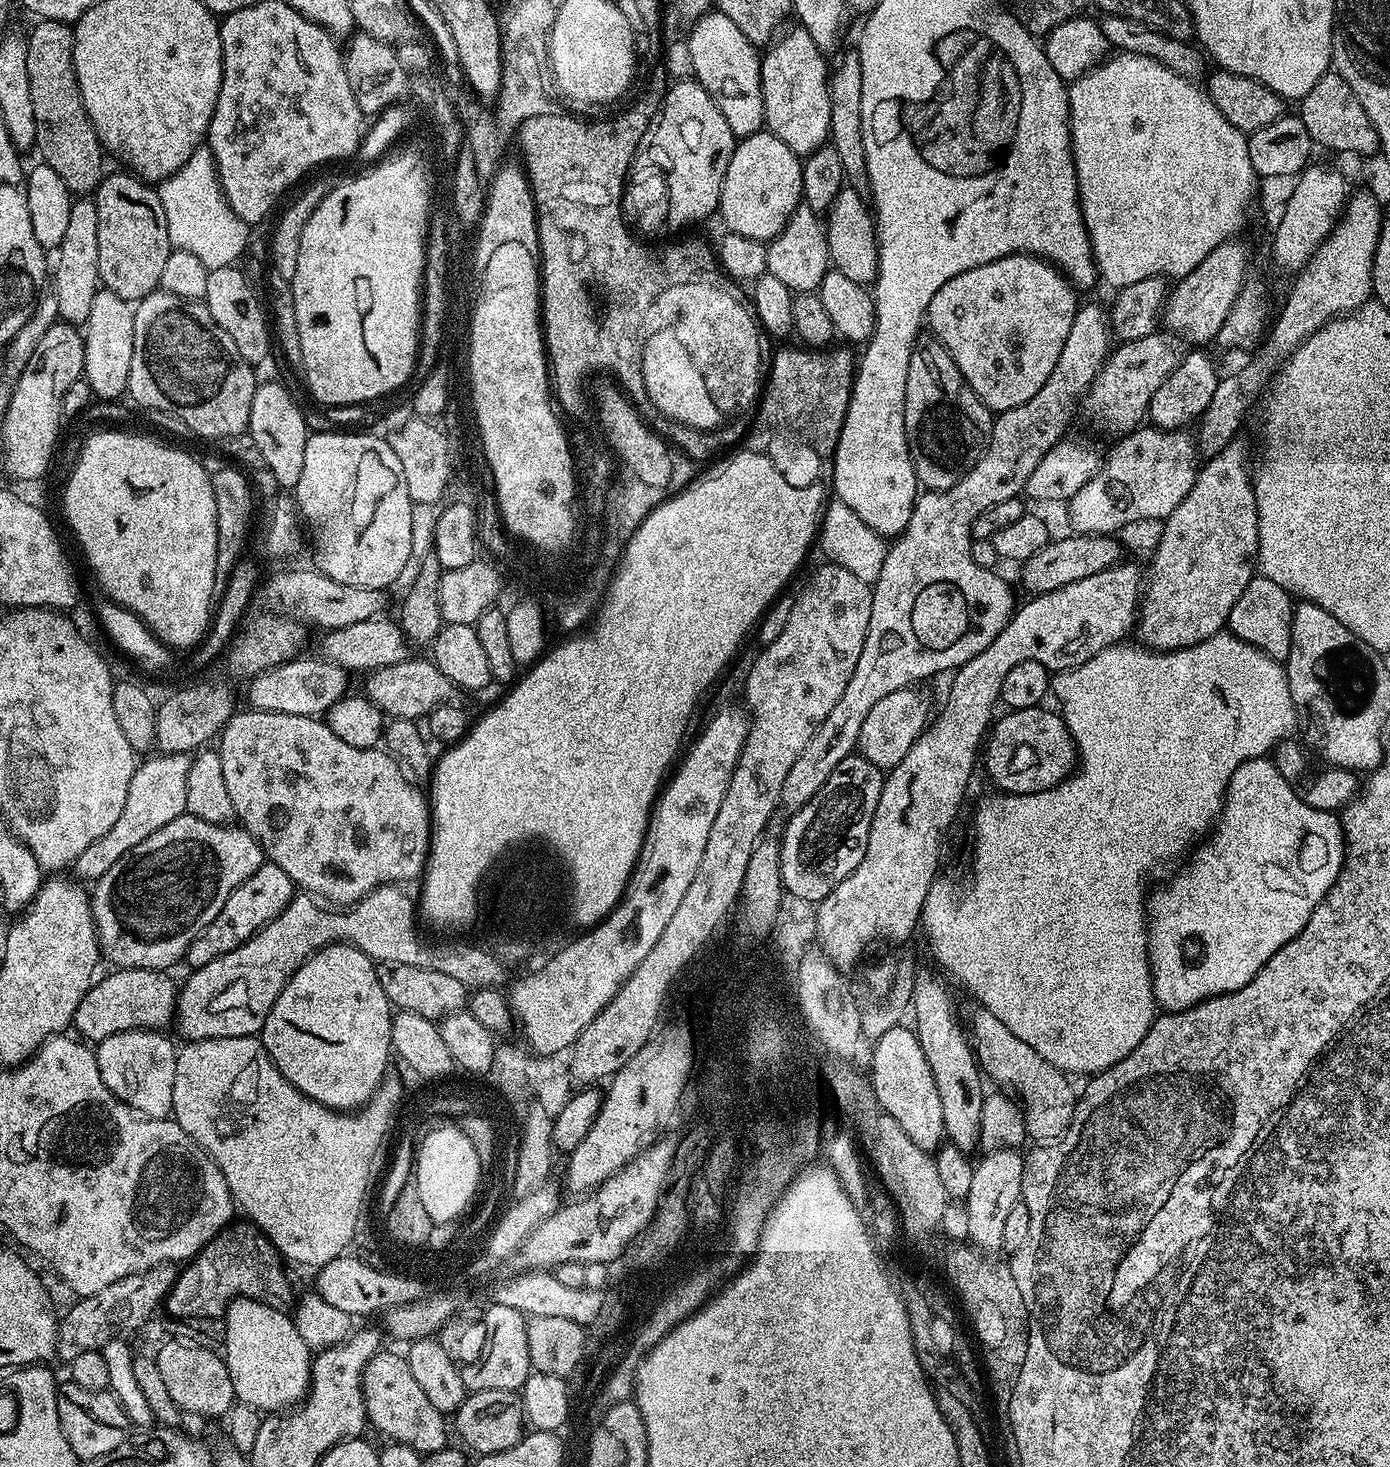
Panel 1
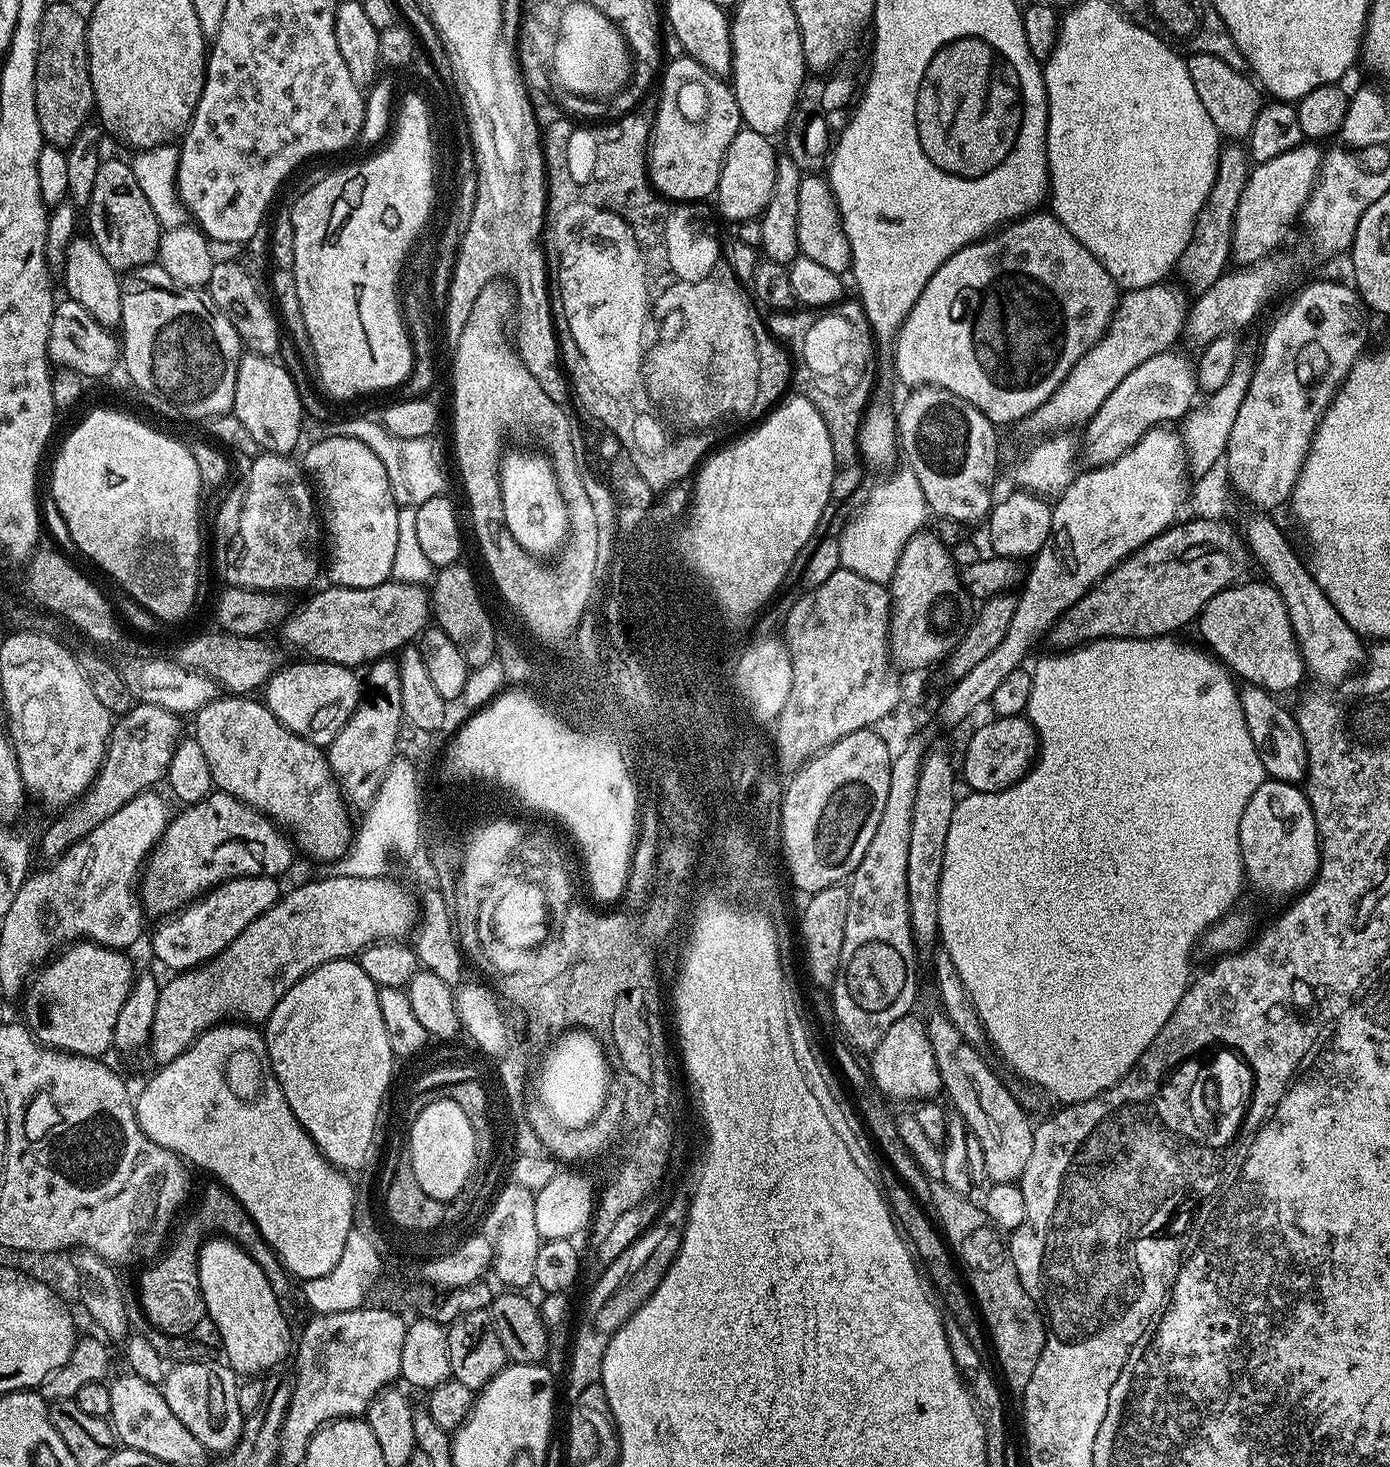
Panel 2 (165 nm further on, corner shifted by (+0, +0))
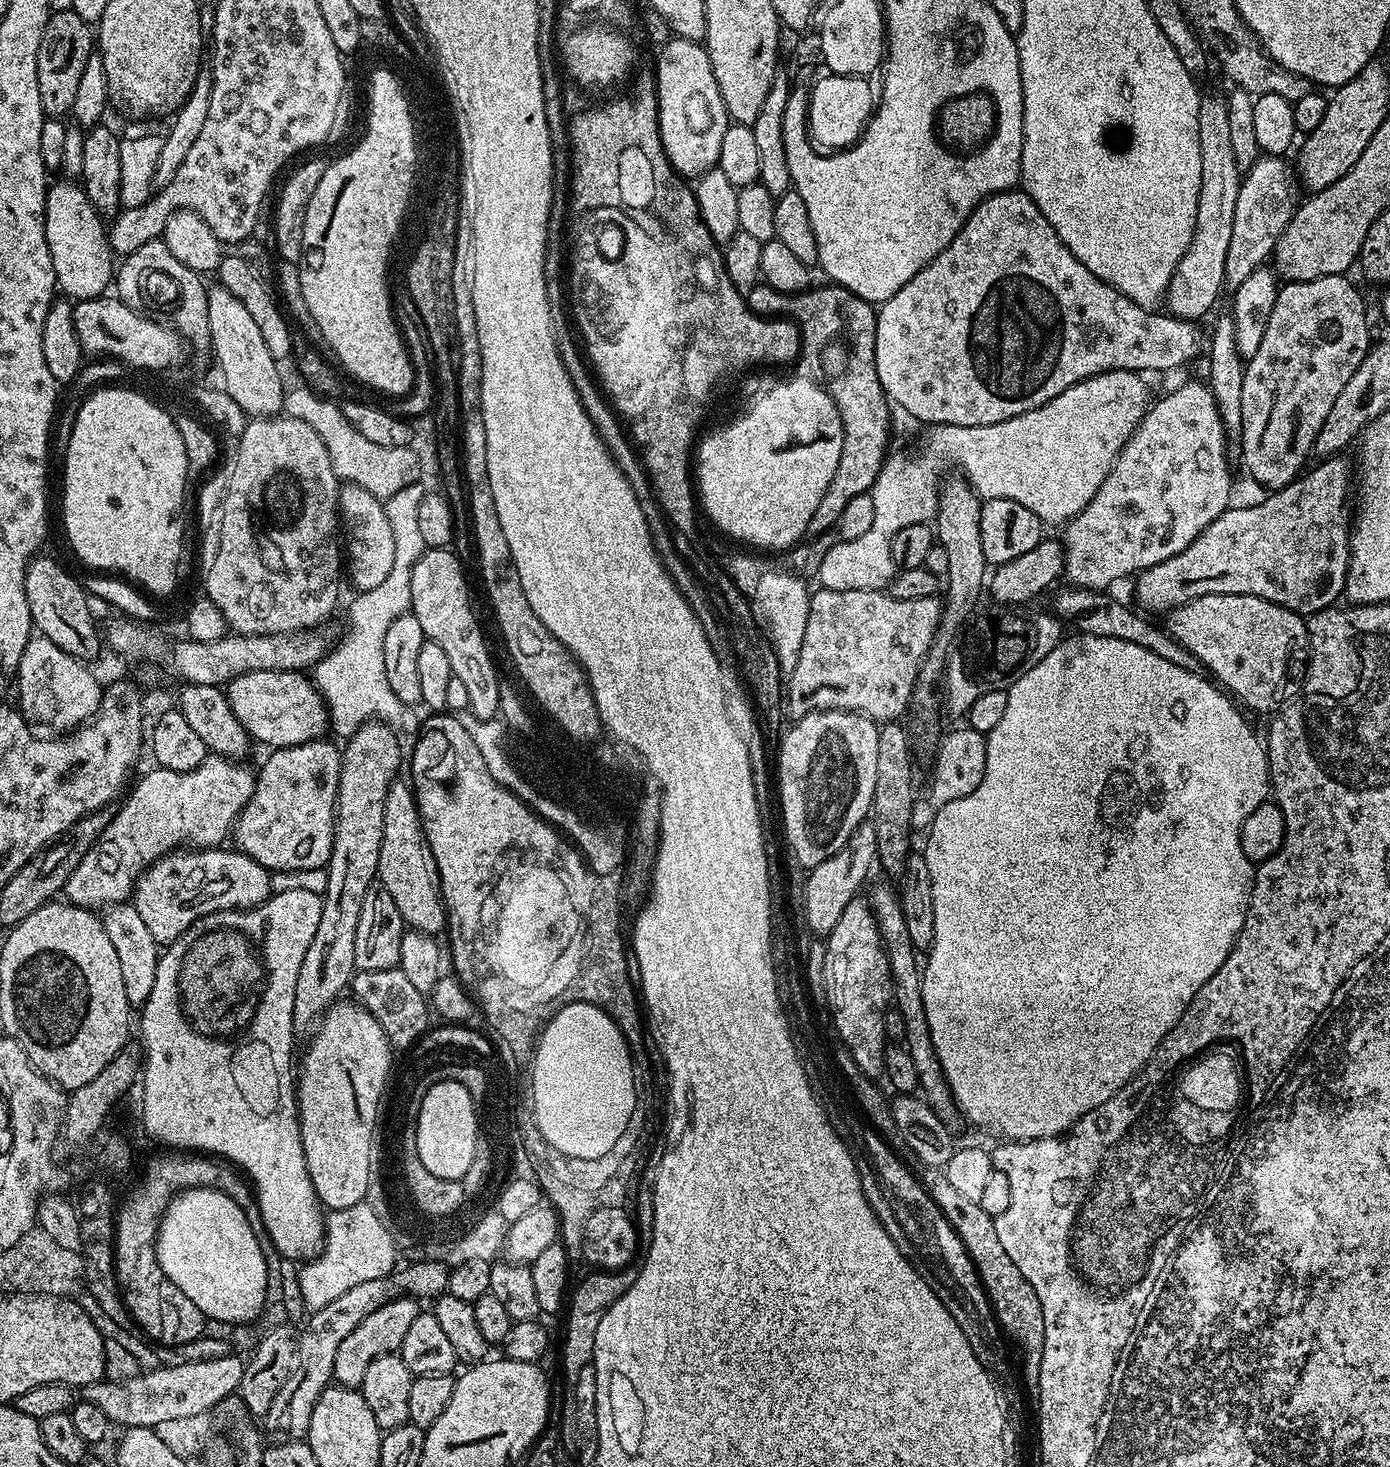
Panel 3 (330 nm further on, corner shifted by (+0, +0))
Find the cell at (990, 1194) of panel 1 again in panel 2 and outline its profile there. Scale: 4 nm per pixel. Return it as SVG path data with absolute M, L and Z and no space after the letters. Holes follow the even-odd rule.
M936 1010L932 1017L927 1017L924 1029L930 1040L930 1050L934 1052L934 1062L938 1062L943 1095L948 1095L956 1103L955 1111L964 1119L964 1127L968 1129L971 1139L982 1146L985 1177L992 1184L1019 1181L1026 1170L1026 1162L1030 1162L1030 1150L1034 1146L1033 1121L1028 1121L1015 1094L980 1057L981 1049L967 1040L943 1011Z

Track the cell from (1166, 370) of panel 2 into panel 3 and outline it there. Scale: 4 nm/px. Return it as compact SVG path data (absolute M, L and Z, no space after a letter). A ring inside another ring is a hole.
M1261 155L1243 173L1240 189L1238 190L1238 206L1234 206L1234 231L1230 233L1230 250L1226 250L1226 274L1224 275L1225 289L1234 290L1254 274L1256 268L1265 263L1264 260L1276 251L1276 243L1282 238L1290 218L1296 213L1298 199L1296 200L1296 188L1298 189L1298 176L1291 163L1287 159L1278 156Z

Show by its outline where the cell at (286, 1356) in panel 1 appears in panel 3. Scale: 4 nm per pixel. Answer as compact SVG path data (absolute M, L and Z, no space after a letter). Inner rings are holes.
M186 1188L183 1189L173 1200L168 1203L168 1208L164 1211L160 1218L160 1231L156 1234L156 1242L154 1245L154 1255L158 1266L162 1266L162 1274L165 1278L176 1287L177 1292L186 1294L186 1298L190 1298L193 1308L202 1310L202 1314L209 1321L221 1320L222 1322L237 1325L251 1325L252 1319L259 1317L264 1310L264 1299L267 1296L267 1255L261 1246L258 1246L258 1238L256 1237L257 1229L250 1222L246 1222L246 1214L242 1214L242 1206L238 1206L238 1202L234 1202L234 1198L230 1198L227 1192L219 1192L213 1188Z

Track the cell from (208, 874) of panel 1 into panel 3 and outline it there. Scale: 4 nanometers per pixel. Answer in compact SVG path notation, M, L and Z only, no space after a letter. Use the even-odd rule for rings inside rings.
M328 738L311 740L305 744L298 746L290 746L289 748L278 748L267 753L268 761L261 766L260 772L255 773L256 785L254 786L254 794L250 798L250 802L240 812L240 817L236 819L236 827L232 829L230 836L234 841L235 847L239 851L244 852L250 858L254 858L254 862L258 862L264 868L267 868L269 873L273 872L312 872L315 868L324 868L331 857L332 843L335 838L336 824L336 796L339 794L339 774L340 774L340 759L341 749L335 748L328 741Z

